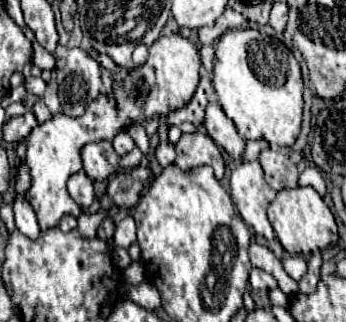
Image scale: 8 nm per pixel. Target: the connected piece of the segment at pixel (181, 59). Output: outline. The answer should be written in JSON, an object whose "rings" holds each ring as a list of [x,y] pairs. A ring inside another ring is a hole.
{"rings":[[[174,33],[174,35],[162,35],[160,39],[156,39],[152,45],[150,45],[150,55],[146,59],[144,65],[140,65],[140,69],[130,69],[126,79],[122,79],[122,89],[114,89],[114,101],[110,101],[110,97],[96,97],[94,103],[90,103],[86,107],[86,113],[82,117],[66,117],[66,115],[54,115],[50,121],[46,123],[40,123],[36,125],[30,135],[26,137],[26,163],[30,167],[30,173],[32,173],[32,187],[28,189],[26,193],[26,199],[32,203],[34,211],[36,211],[36,217],[38,217],[38,223],[40,223],[40,229],[46,231],[48,227],[56,227],[60,217],[70,213],[70,215],[80,215],[80,207],[72,201],[72,197],[68,195],[66,191],[66,181],[70,175],[74,175],[76,171],[82,171],[82,159],[78,159],[78,153],[80,149],[90,143],[90,141],[102,141],[102,139],[108,139],[112,141],[116,137],[116,133],[132,127],[134,123],[144,123],[144,121],[150,121],[152,117],[158,117],[158,119],[166,119],[166,115],[174,109],[180,109],[184,107],[196,87],[198,87],[198,71],[200,71],[202,63],[200,63],[200,55],[198,55],[198,49],[194,47],[194,43],[190,43],[188,39],[184,39],[182,35]]]}

